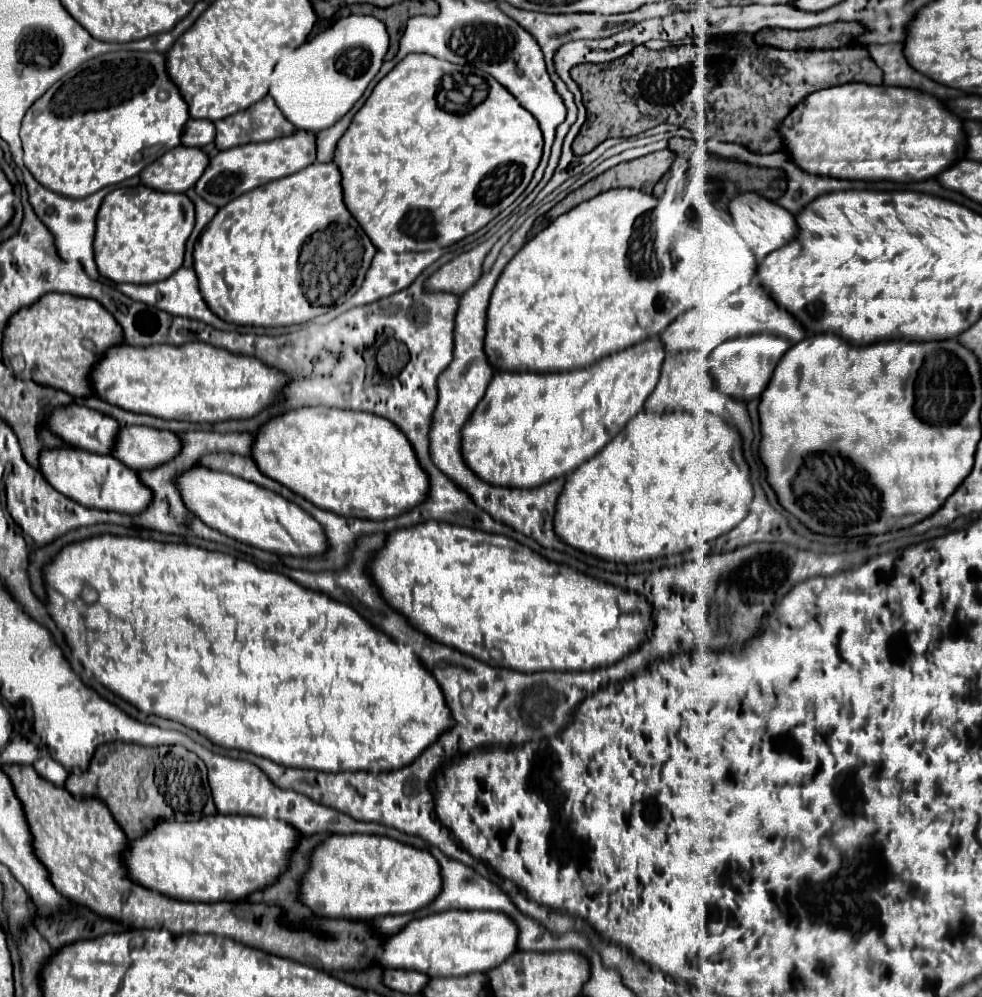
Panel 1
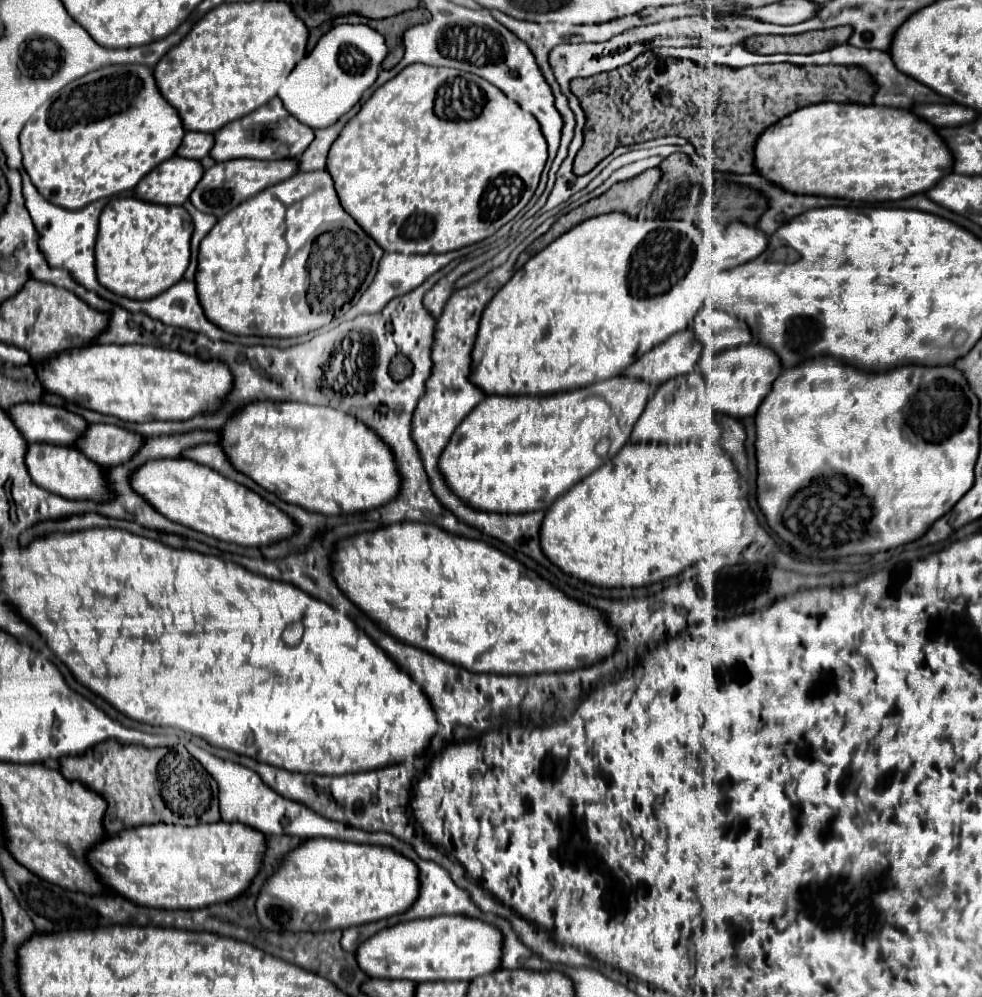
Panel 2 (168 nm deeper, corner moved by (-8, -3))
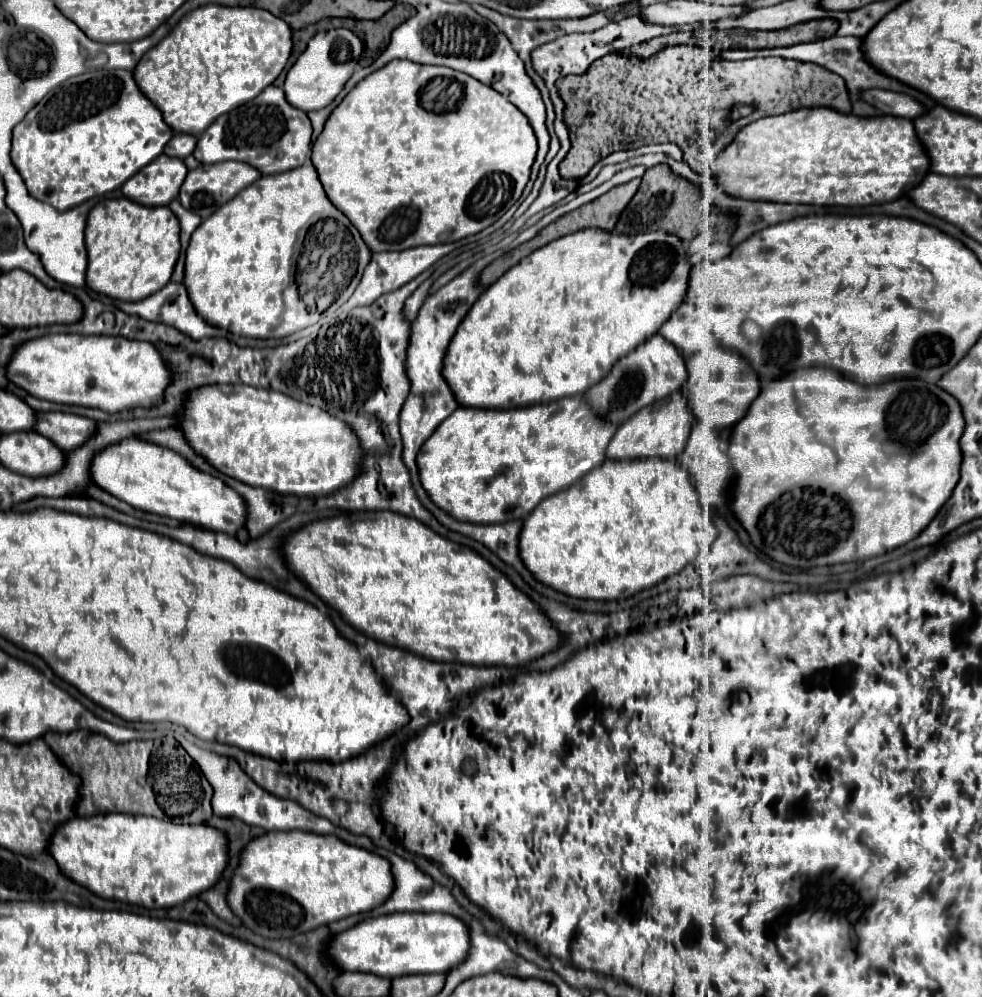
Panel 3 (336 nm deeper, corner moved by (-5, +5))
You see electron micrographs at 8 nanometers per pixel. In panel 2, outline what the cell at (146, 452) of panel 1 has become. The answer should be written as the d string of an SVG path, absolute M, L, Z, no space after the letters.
M89 425L85 435L75 443L79 451L107 469L129 461L143 445L145 437L117 425Z

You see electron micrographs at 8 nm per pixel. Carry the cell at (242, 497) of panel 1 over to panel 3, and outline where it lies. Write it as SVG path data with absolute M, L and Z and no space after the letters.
M140 439L114 443L96 453L88 471L94 485L146 513L188 521L230 535L236 535L246 523L246 503L240 501L240 495L234 489L212 475L194 469L190 463L184 463L174 451L164 451L154 443L144 443Z

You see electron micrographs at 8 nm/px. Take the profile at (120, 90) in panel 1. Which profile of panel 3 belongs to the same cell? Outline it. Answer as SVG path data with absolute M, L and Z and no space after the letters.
M88 71L86 75L78 75L76 79L58 85L28 111L14 127L10 159L34 199L40 199L58 211L66 211L122 187L124 181L162 153L172 135L174 133L164 123L162 113L140 93L132 71Z

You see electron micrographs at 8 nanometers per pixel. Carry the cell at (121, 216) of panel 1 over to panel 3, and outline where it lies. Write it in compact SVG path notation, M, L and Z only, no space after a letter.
M120 197L120 199L104 199L100 203L96 203L88 215L88 221L86 221L86 249L88 249L88 267L86 267L86 285L100 293L100 295L106 295L106 297L112 297L112 299L118 299L118 301L140 301L144 297L150 297L152 293L160 291L172 277L172 271L174 271L174 263L178 259L178 253L180 253L180 225L176 223L176 215L172 215L172 211L168 211L168 207L144 207L144 205L138 205L126 197Z

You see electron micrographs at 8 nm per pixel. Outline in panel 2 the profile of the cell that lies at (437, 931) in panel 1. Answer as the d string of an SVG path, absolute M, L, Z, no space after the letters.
M439 915L415 919L383 929L357 949L357 961L369 977L409 979L409 981L471 981L497 971L503 957L503 933L481 919L465 915Z

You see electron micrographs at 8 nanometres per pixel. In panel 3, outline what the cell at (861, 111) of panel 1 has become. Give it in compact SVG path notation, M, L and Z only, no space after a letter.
M816 109L816 111L790 111L788 115L776 115L776 117L764 117L758 119L750 125L746 125L744 129L738 131L738 135L734 137L734 141L722 149L714 161L714 173L718 177L718 183L722 185L724 193L728 195L736 195L738 199L746 199L746 201L770 201L770 203L804 203L804 205L820 205L820 207L866 207L872 203L888 203L894 201L902 195L906 195L912 187L916 187L916 183L920 183L920 179L924 179L924 175L930 169L930 159L924 153L924 147L920 145L920 141L916 139L916 131L914 131L914 123L910 119L902 119L902 117L872 117L872 119L864 119L864 117L856 117L856 115L836 115L836 111L824 111L824 109Z

